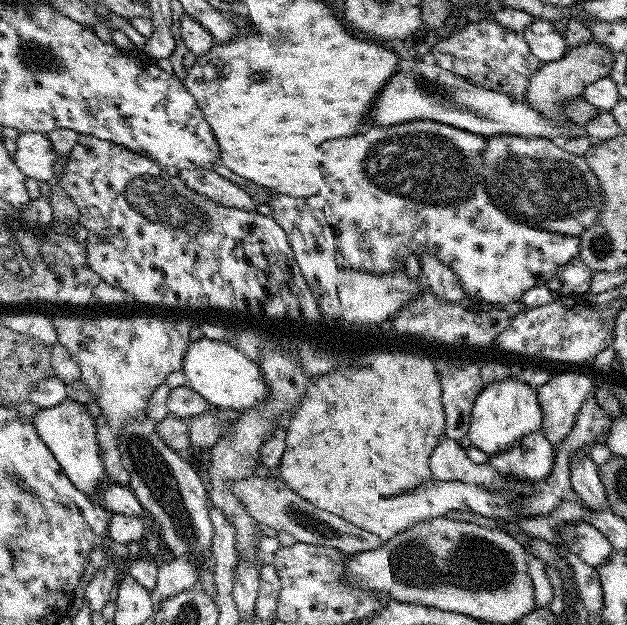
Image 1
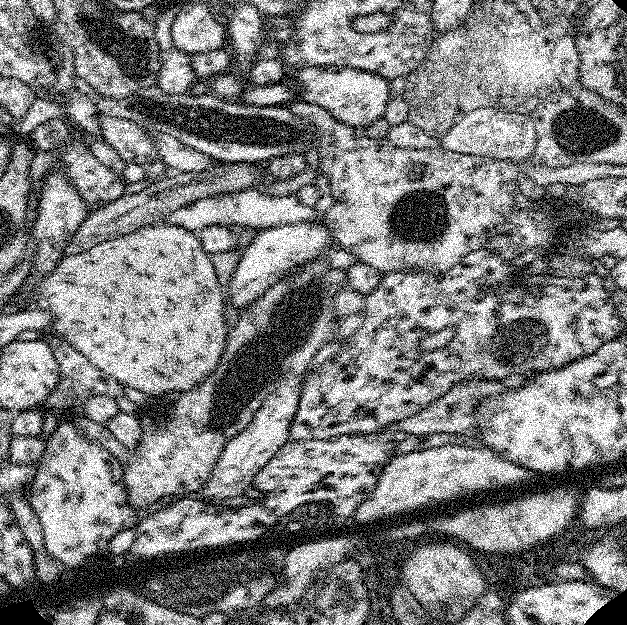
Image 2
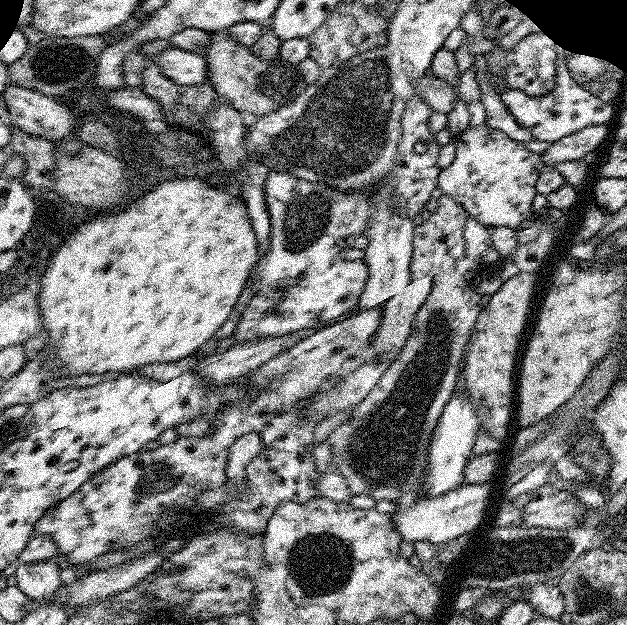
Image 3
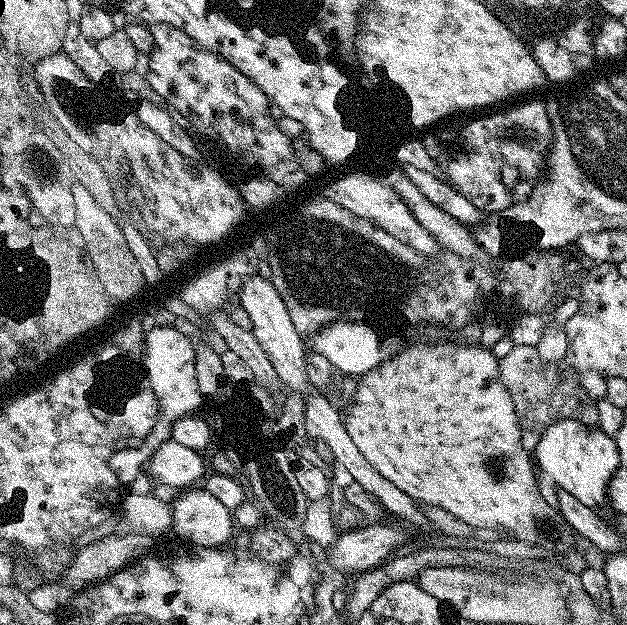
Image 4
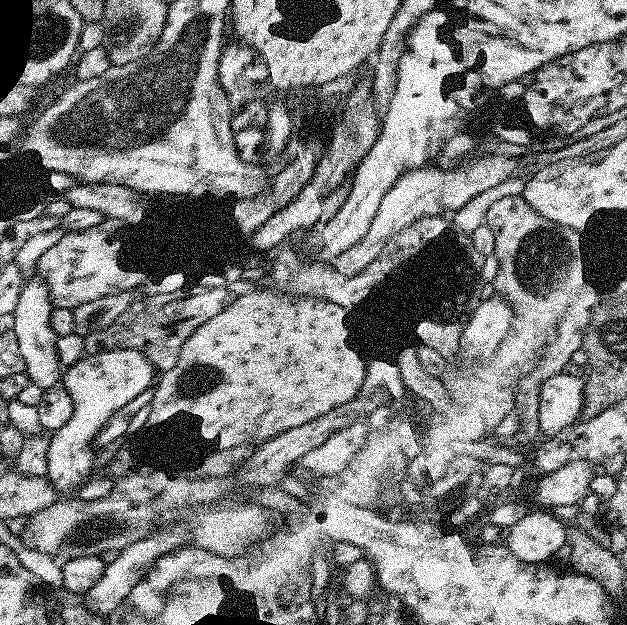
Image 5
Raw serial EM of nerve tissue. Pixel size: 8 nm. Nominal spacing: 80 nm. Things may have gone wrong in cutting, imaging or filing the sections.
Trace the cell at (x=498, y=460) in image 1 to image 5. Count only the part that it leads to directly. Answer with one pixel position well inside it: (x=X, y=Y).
(x=54, y=411)

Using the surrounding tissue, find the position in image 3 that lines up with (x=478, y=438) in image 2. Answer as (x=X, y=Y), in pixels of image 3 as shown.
(x=150, y=383)

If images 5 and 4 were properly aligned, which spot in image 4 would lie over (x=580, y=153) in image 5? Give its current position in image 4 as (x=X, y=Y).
(x=210, y=170)

